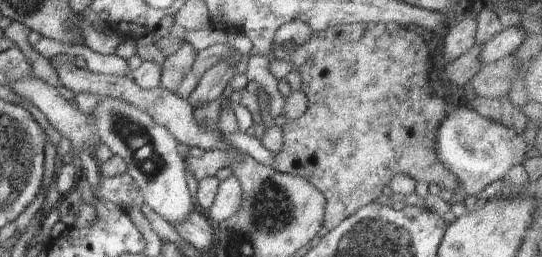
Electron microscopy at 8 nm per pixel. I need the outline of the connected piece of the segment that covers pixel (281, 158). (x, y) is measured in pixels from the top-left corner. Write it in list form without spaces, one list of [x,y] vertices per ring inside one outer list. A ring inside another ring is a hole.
[[[356,22],[353,24],[342,24],[325,30],[311,29],[310,37],[306,43],[299,46],[294,46],[288,49],[285,45],[276,46],[273,49],[272,56],[276,59],[284,59],[292,65],[292,71],[298,71],[302,78],[301,89],[307,95],[308,109],[306,113],[295,120],[286,122],[281,130],[283,131],[283,146],[279,152],[273,156],[275,159],[274,165],[278,172],[283,174],[294,174],[311,183],[327,201],[323,225],[326,229],[334,229],[344,219],[350,217],[355,211],[364,207],[367,203],[380,200],[381,190],[388,186],[391,179],[396,174],[404,174],[417,182],[426,181],[426,183],[436,183],[440,189],[450,189],[455,191],[457,185],[457,177],[442,165],[436,153],[436,130],[440,122],[445,118],[446,109],[448,109],[449,101],[445,97],[438,96],[434,91],[434,86],[430,80],[430,72],[432,61],[428,55],[428,48],[420,35],[407,25],[398,25],[390,22],[387,24],[375,24],[372,22]]]

